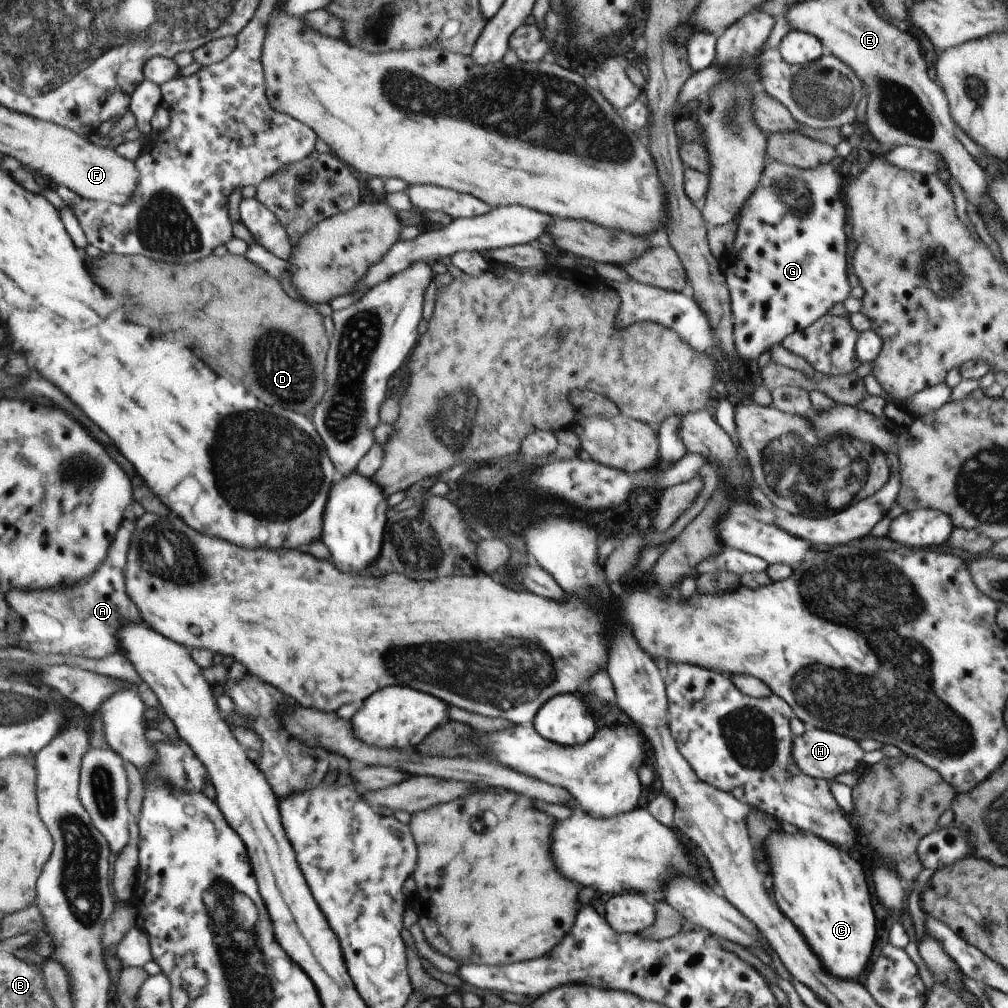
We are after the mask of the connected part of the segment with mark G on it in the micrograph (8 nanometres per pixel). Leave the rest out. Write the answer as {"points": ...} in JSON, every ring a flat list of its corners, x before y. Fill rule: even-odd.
{"points":[[765,157,759,186,749,194,749,200,735,219,735,238,727,252,727,268,723,274,728,289,732,315,732,340,737,355,744,362,757,360,761,352,779,344,788,335,810,327,835,302,845,302,849,296,847,264,845,264,845,232,837,232,837,204,841,192,841,176,831,164,817,168,793,168]]}

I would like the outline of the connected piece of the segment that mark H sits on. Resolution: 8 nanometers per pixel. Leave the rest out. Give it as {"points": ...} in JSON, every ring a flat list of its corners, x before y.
{"points":[[809,728,803,734,793,736,793,746,790,750,793,761,807,776,815,779,833,781,837,774,851,772,857,769,864,750,851,737,825,729]]}

